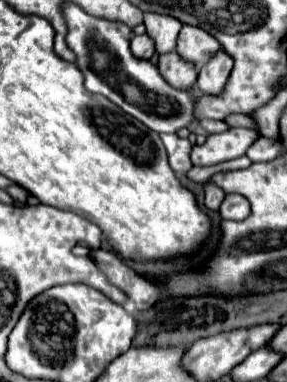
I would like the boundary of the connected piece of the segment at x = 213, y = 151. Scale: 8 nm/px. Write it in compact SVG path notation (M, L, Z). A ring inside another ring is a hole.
M228 129L226 133L210 135L204 145L194 145L190 157L194 165L216 165L242 157L256 139L258 133L252 129Z

